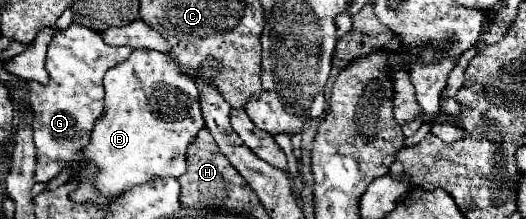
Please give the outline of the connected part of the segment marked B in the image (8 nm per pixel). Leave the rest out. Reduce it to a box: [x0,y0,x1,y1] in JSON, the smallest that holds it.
[83,48,205,200]

